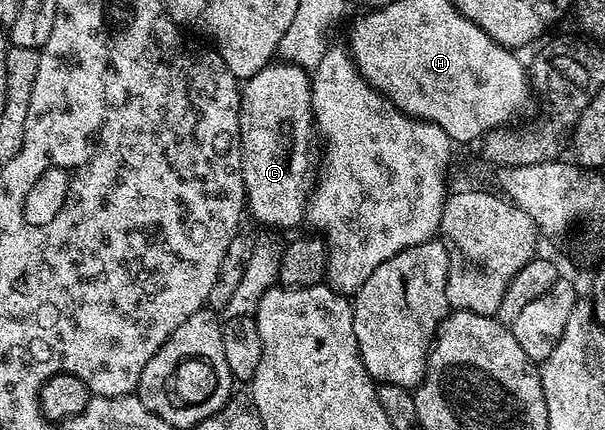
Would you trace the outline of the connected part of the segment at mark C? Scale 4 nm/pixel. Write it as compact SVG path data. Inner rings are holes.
M272 61L261 73L242 84L239 96L239 140L243 162L246 210L267 227L295 227L305 219L307 174L312 174L311 138L316 138L315 114L311 111L311 75L295 63ZM275 119L283 119L275 131Z

